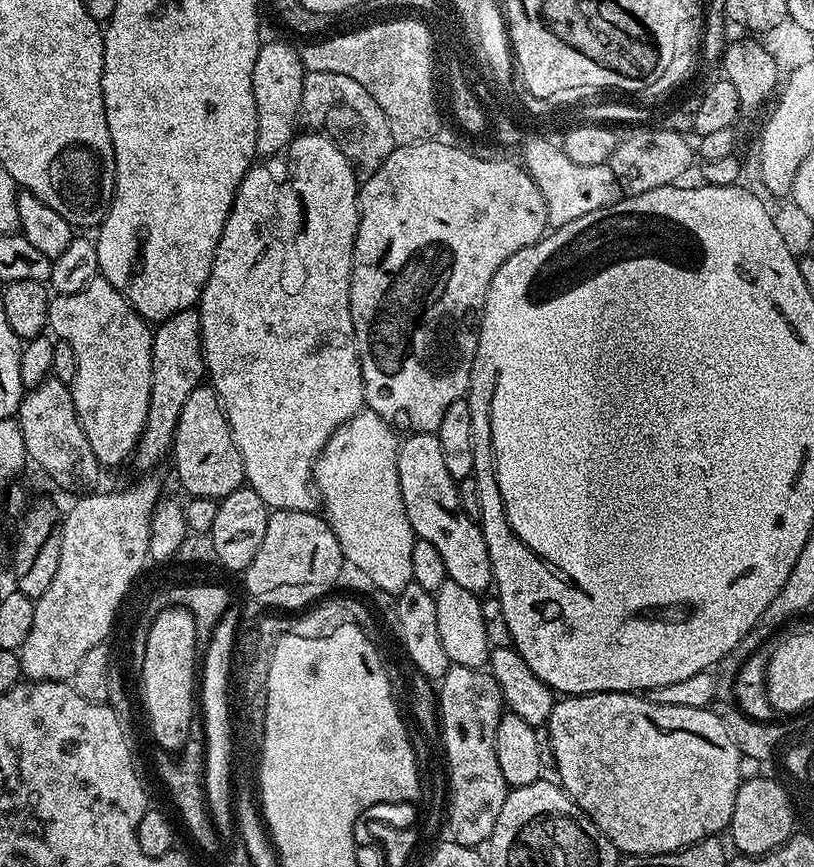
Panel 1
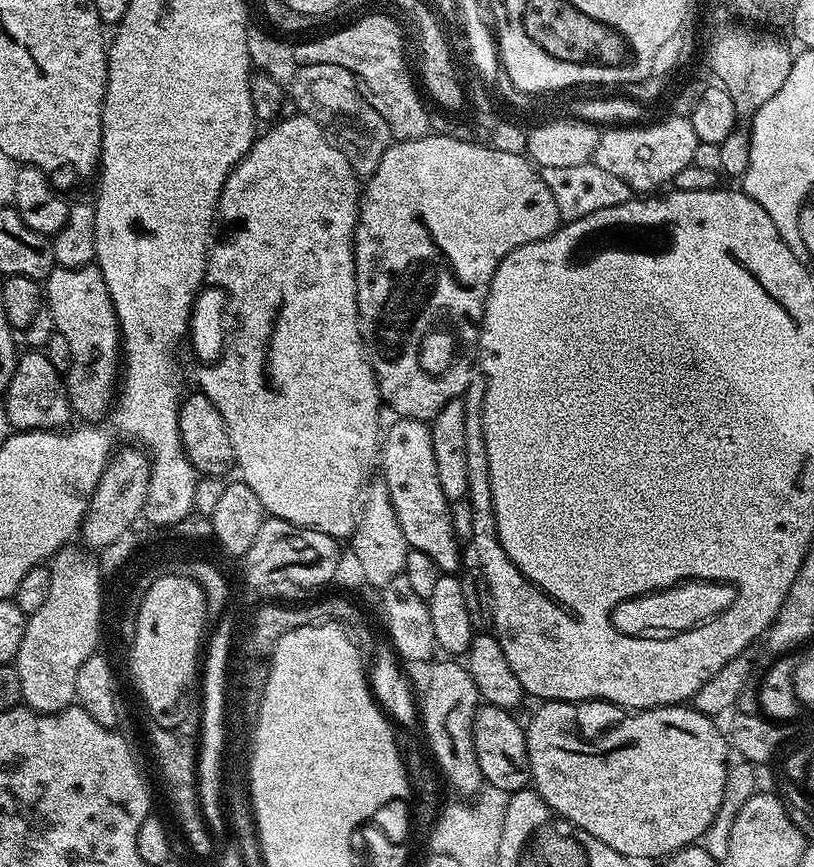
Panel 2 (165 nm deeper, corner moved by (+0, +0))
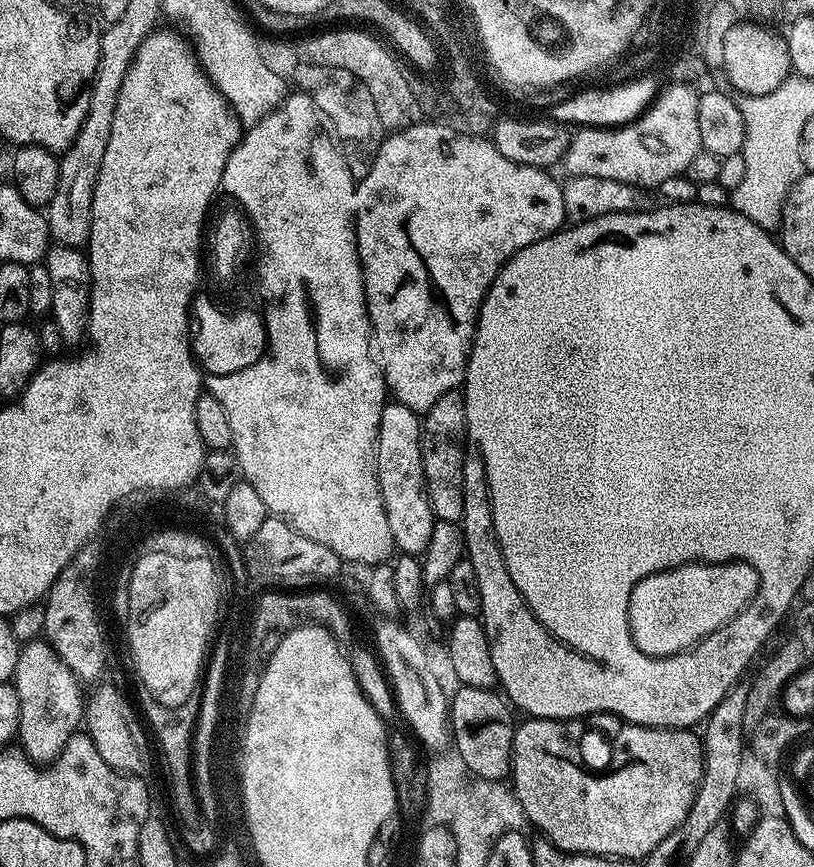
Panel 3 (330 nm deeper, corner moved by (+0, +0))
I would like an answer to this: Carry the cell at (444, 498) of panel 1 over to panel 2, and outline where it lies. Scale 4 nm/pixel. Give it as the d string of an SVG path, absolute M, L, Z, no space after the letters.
M423 420L395 421L397 424L387 425L382 436L382 443L378 449L378 464L384 467L382 482L388 488L390 502L394 506L394 514L398 516L398 526L402 526L402 534L406 538L409 549L413 552L430 554L439 566L441 573L456 574L461 571L460 547L462 541L456 536L454 526L451 525L452 510L446 494L442 494L442 486L438 486L438 466L434 466L434 444L430 442L431 427Z

